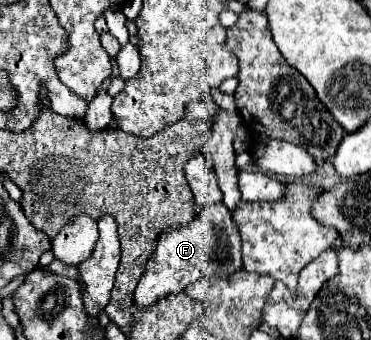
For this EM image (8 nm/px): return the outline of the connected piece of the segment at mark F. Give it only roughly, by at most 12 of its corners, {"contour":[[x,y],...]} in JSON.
{"contour":[[223,202],[167,230],[135,290],[139,308],[241,270]]}

